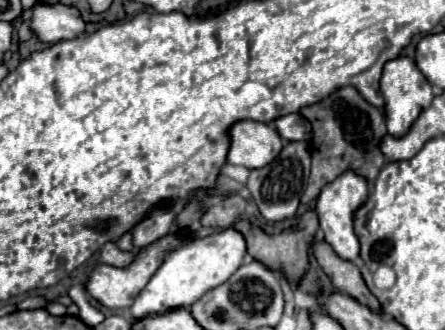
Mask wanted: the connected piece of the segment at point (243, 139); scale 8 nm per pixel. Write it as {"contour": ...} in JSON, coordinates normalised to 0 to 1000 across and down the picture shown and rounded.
{"contour":[[[544,364],[517,388],[526,400],[526,436],[517,436],[517,497],[553,503],[562,515],[593,509],[634,455],[634,418],[611,376],[571,376],[566,364]]]}

